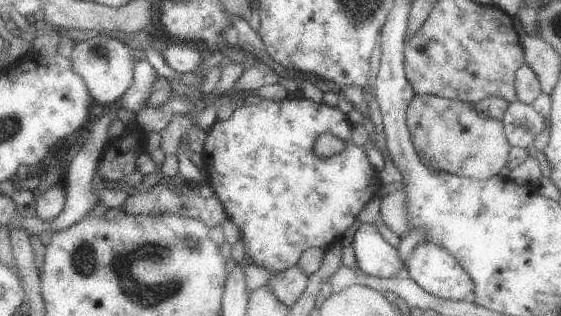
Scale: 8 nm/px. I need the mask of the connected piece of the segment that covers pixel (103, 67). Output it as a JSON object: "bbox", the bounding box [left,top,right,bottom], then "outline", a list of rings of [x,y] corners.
{"bbox":[69,33,136,104],"outline":[[[104,33],[73,46],[69,57],[72,70],[85,80],[93,103],[114,104],[130,88],[136,62],[133,50],[121,39]]]}

